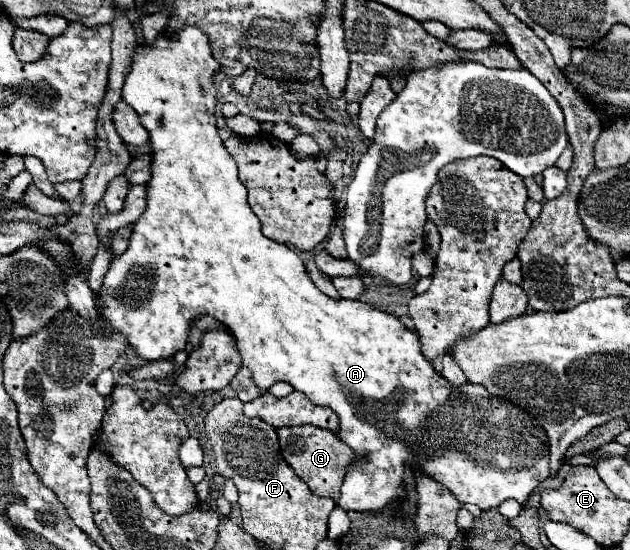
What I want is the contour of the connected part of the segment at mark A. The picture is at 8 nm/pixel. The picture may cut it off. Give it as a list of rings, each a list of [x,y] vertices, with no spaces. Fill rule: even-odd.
[[[184,26],[182,30],[172,32],[172,34],[164,32],[156,38],[154,46],[138,46],[136,48],[132,70],[126,76],[126,82],[122,88],[122,100],[126,104],[130,104],[140,114],[142,124],[150,132],[154,174],[152,174],[152,180],[148,182],[148,206],[132,230],[126,252],[122,256],[114,256],[110,260],[110,268],[104,276],[104,284],[102,284],[100,294],[98,294],[100,304],[102,304],[100,316],[106,318],[108,324],[112,326],[112,330],[122,334],[128,340],[128,346],[140,358],[144,358],[148,362],[162,360],[162,358],[174,358],[176,352],[180,352],[188,346],[188,334],[192,328],[192,320],[196,320],[204,314],[210,314],[214,318],[218,316],[218,322],[222,322],[236,336],[242,364],[252,370],[252,380],[256,382],[260,392],[268,392],[270,386],[276,382],[288,382],[294,390],[304,392],[314,404],[330,406],[336,412],[336,416],[340,418],[338,438],[354,450],[354,462],[346,470],[344,484],[342,484],[340,498],[338,498],[338,506],[342,510],[354,510],[354,512],[376,512],[376,510],[386,510],[386,508],[398,510],[400,502],[404,500],[404,468],[406,466],[410,466],[412,470],[418,470],[420,474],[426,474],[432,480],[436,478],[436,482],[442,484],[444,488],[448,488],[460,504],[472,502],[480,510],[496,508],[496,506],[500,506],[502,500],[508,500],[508,498],[512,498],[516,502],[528,500],[528,496],[534,492],[534,488],[550,476],[548,436],[536,424],[536,420],[532,416],[528,416],[526,412],[518,414],[518,418],[514,418],[514,404],[500,398],[500,396],[492,396],[480,384],[472,384],[472,382],[466,382],[462,386],[450,384],[446,378],[442,378],[442,374],[436,372],[432,362],[424,358],[422,342],[420,342],[420,336],[416,330],[406,328],[398,316],[388,314],[388,312],[380,312],[368,304],[362,304],[360,300],[344,300],[344,298],[334,300],[330,296],[324,296],[324,292],[320,292],[316,288],[316,284],[310,280],[300,256],[288,244],[280,244],[276,240],[272,242],[272,238],[266,238],[260,232],[260,220],[256,218],[256,214],[250,210],[250,204],[248,204],[248,190],[238,180],[236,162],[228,154],[228,150],[224,148],[224,142],[218,136],[216,116],[214,116],[216,86],[212,80],[212,76],[218,68],[220,68],[220,64],[214,60],[212,52],[208,48],[208,36],[204,32],[200,32],[196,26]]]

